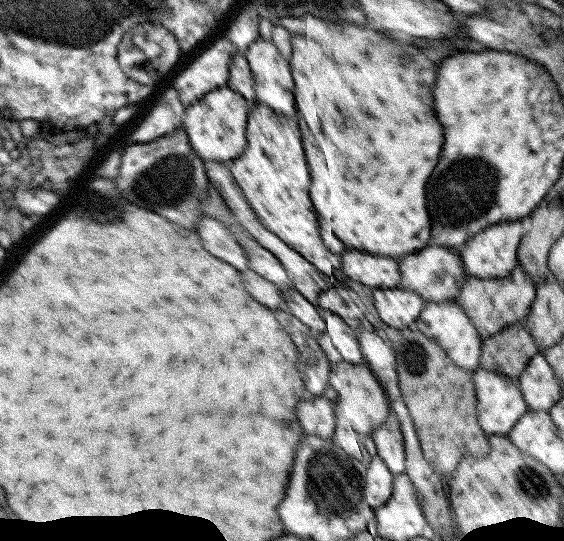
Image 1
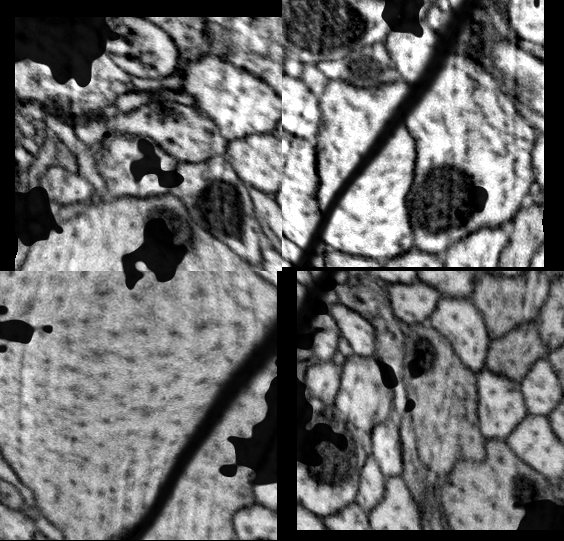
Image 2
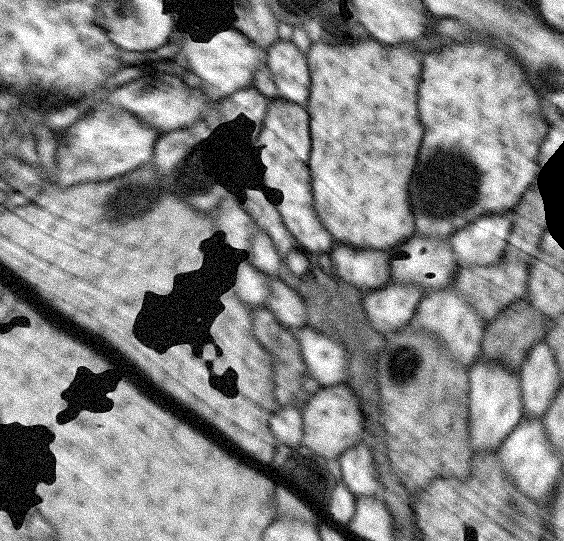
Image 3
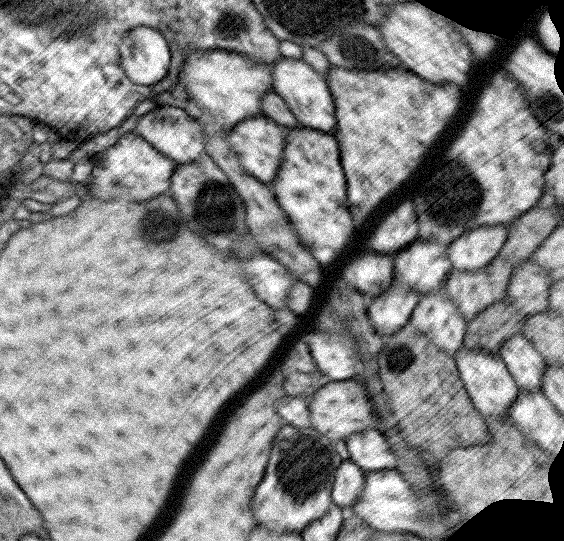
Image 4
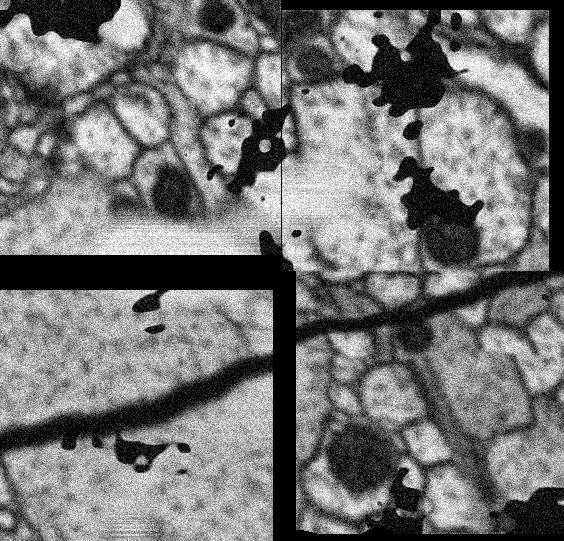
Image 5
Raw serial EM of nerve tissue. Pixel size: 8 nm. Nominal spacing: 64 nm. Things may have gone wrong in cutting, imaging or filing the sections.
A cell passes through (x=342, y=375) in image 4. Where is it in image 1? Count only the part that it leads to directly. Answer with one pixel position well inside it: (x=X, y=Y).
(x=340, y=334)

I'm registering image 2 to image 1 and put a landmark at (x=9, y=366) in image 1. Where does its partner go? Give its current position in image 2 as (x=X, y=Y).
(x=10, y=378)

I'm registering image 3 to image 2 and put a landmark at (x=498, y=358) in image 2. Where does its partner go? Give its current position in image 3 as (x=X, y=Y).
(x=493, y=347)

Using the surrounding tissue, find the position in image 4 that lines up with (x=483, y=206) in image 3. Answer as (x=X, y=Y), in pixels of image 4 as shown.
(x=481, y=222)

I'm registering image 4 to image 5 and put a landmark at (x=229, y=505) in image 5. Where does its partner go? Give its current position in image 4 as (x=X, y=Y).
(x=199, y=520)

